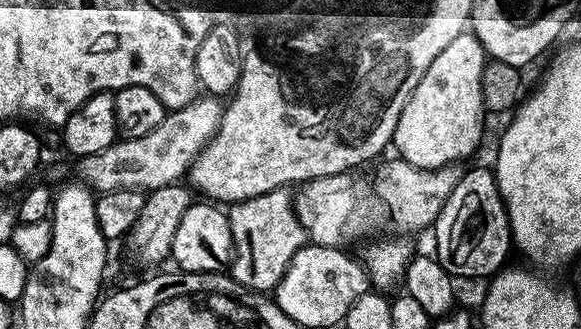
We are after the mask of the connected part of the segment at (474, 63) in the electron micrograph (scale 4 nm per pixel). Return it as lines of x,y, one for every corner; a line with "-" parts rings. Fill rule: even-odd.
464,32
445,47
445,52
441,52
441,56
433,60
433,64
429,64
429,72
425,72
425,76
421,76
421,84
413,88
397,120
393,146
394,149
399,149
398,157
402,161
422,170
436,170
442,166
462,163
464,161
462,158
469,157
478,148
479,141
483,138
483,117
485,117
481,96
481,72
488,60
487,53
475,33

